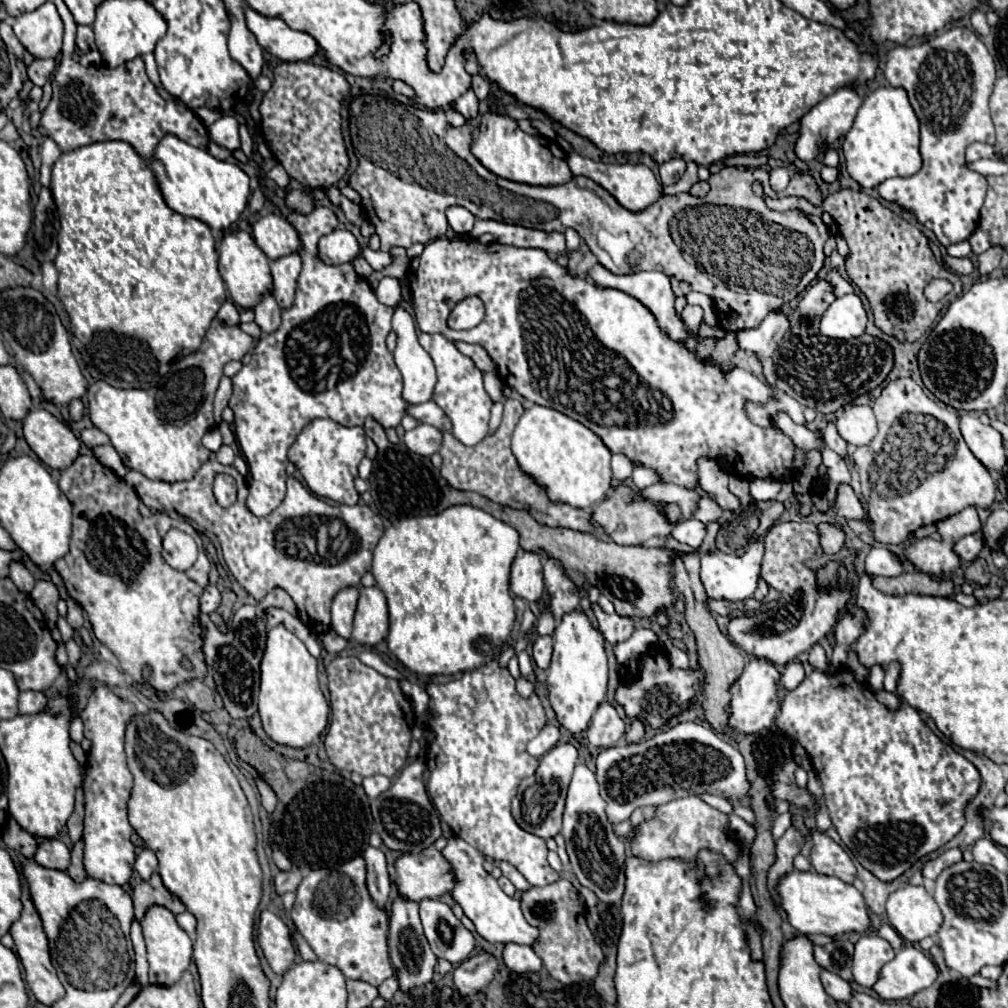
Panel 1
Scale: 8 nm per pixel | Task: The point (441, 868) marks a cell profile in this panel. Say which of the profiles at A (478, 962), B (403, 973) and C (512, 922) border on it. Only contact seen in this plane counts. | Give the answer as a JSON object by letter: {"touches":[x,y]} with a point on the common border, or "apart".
{"A":"apart","B":{"touches":[407,898]},"C":{"touches":[452,870]}}

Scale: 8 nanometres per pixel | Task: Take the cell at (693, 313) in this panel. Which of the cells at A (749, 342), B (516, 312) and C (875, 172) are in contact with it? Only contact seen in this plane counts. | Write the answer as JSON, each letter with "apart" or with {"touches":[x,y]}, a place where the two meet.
{"A":"apart","B":{"touches":[687,347]},"C":"apart"}

